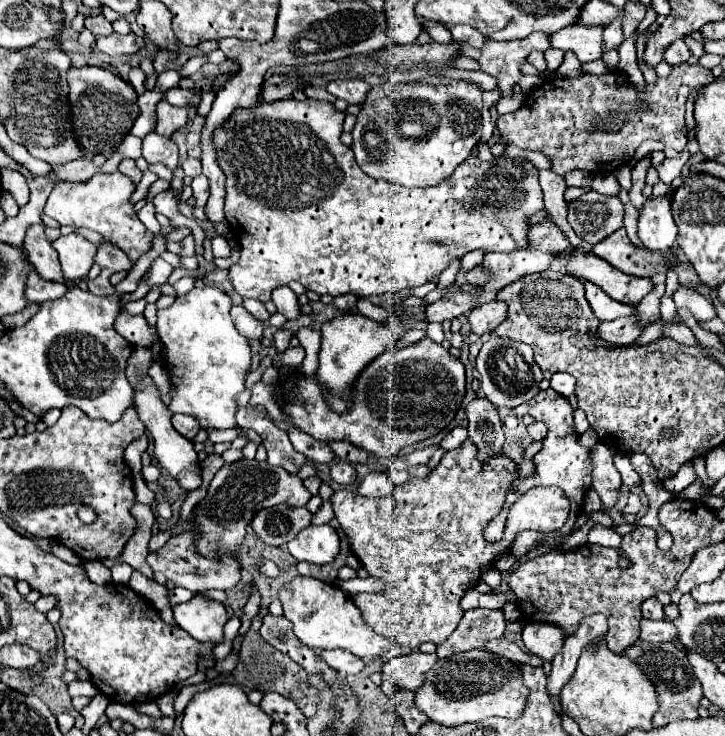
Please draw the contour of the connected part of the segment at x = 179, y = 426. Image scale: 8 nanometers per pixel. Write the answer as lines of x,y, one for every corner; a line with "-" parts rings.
174,413
172,415
172,425
174,425
174,429
180,433
180,435
184,435
186,439
194,439
194,435
198,433
198,421
196,419
192,419
190,415
184,415
184,413

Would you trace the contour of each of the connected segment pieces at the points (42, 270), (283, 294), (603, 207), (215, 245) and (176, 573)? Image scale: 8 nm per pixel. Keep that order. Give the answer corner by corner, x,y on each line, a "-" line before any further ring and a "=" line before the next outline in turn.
44,223
30,225
28,231
26,231
24,249
28,253
30,263
36,267
36,271
42,279
64,283
64,277
62,277
62,271
60,271
60,261
56,259
56,249
46,239
44,229
46,229
=
278,287
272,291
272,303
276,305
276,311
282,313
288,321
296,319
300,315
298,297
290,287
=
588,191
570,203
568,223
582,241
596,245
624,227
624,203
614,195
=
214,237
212,239
212,253
214,257
228,257
230,255
230,245
224,237
=
192,531
174,535
162,549
148,553
146,563
152,567
154,573
162,573
176,587
190,589
194,593
202,593
206,589
230,589
240,581
240,563
236,559
228,559
228,557
222,561
210,561
210,559
198,555
194,549

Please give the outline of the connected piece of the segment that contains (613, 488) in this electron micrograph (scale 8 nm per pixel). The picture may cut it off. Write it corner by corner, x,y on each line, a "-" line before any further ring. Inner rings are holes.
596,443
590,449
590,463
592,463
592,489
600,495
602,503
606,507
616,505
618,501
618,489
622,485
620,473
614,467
614,451
604,445

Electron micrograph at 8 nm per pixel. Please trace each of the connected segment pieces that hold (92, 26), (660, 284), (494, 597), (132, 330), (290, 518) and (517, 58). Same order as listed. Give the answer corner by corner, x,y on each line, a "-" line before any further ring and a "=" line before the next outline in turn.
92,15
86,19
86,29
90,29
94,35
110,35
112,33
112,25
102,17
102,15
=
652,275
650,279
654,283
654,289
636,307
636,317
644,327
660,321
658,307
660,307
660,297
664,295
664,289
666,289
666,275
=
492,593
492,595
480,596
480,607
489,609
502,609
502,605
506,603
506,595
502,593
=
124,309
116,319
116,331
134,347
152,347
156,343
156,327
150,327
144,315
128,315
=
276,505
272,509
260,511
252,519
254,533
270,547
282,547
298,535
300,529
312,523
312,513
306,507
286,507
=
532,33
526,39
520,41
508,41
508,43
500,43
500,41
486,41
484,47
480,49
480,71
492,75
498,79
496,89
500,91
502,97
512,97
512,87
520,81
522,71
520,67
526,63
526,57
530,55
530,51
538,49
538,51
546,51
550,47
548,43
548,35
544,33

